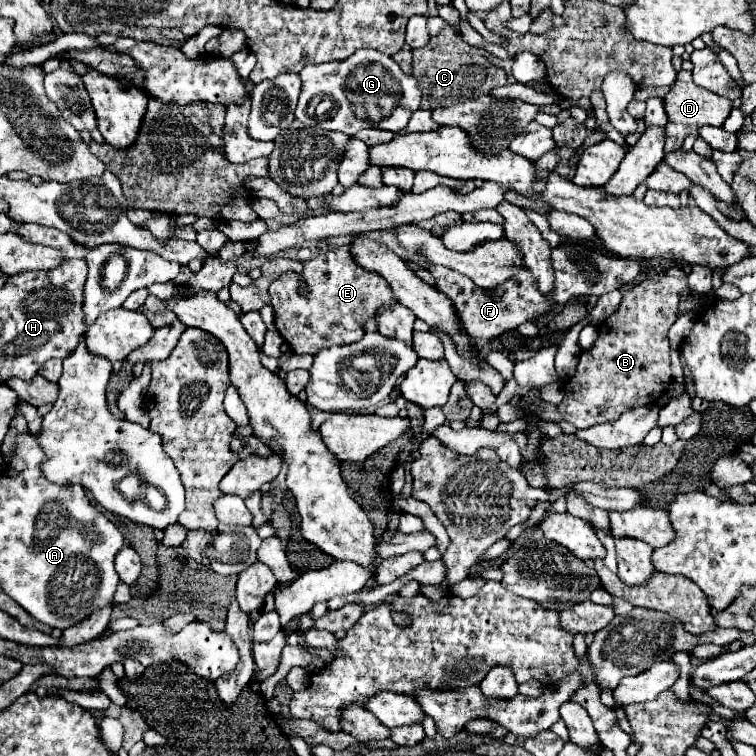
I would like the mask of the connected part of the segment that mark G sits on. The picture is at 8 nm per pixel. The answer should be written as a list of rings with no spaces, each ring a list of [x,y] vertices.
[[[359,49],[343,61],[309,65],[299,75],[303,89],[295,109],[295,119],[305,123],[305,127],[341,131],[345,135],[355,135],[369,127],[399,133],[407,127],[423,99],[419,81],[413,75],[403,73],[391,57],[375,49]]]

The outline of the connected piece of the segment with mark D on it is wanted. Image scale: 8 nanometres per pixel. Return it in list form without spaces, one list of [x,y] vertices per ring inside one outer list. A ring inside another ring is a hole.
[[[681,71],[677,75],[677,83],[675,83],[675,89],[671,89],[667,95],[665,95],[665,111],[669,115],[669,123],[665,125],[665,135],[667,135],[667,141],[665,141],[665,151],[673,151],[677,147],[683,145],[683,139],[689,135],[689,133],[699,133],[699,129],[703,125],[715,125],[715,127],[721,127],[725,123],[725,119],[729,117],[729,111],[733,109],[733,103],[731,99],[725,99],[709,89],[703,89],[703,87],[697,87],[691,79],[691,73],[685,73]]]

